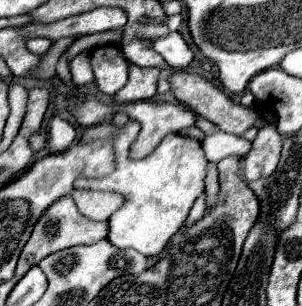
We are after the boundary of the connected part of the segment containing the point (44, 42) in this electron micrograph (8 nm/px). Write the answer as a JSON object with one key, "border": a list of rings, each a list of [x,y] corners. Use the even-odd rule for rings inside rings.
{"border":[[[31,39],[31,41],[27,41],[27,49],[35,55],[43,55],[49,49],[49,45],[51,45],[49,39]]]}

